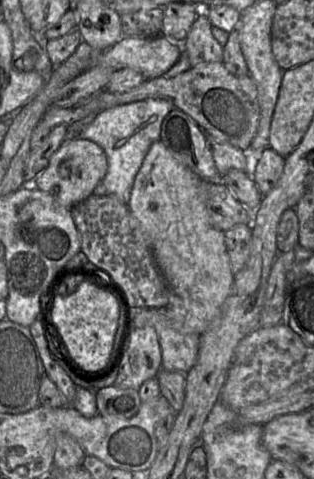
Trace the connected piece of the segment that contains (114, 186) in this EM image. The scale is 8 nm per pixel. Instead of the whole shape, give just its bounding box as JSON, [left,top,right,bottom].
[79,98,174,205]

